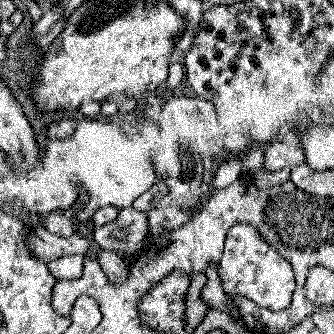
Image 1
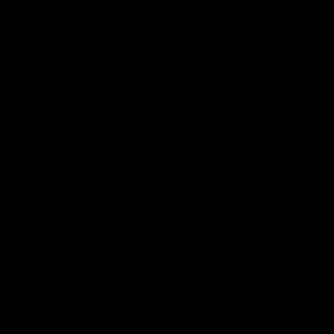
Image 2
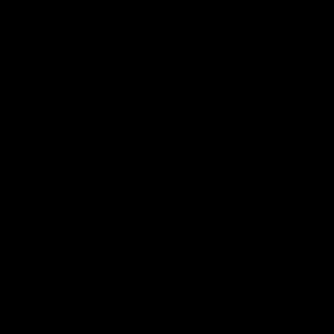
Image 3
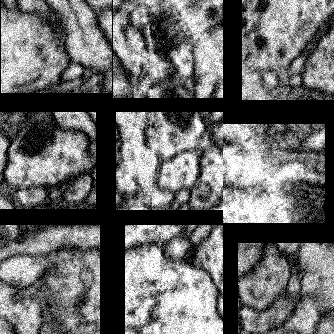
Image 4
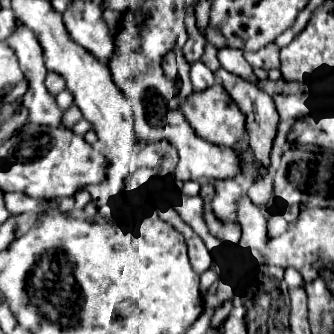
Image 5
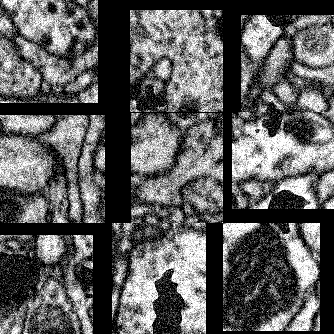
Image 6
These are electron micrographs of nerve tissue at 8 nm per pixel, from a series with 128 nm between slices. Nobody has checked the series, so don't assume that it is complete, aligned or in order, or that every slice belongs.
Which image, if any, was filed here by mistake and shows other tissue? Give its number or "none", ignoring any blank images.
none

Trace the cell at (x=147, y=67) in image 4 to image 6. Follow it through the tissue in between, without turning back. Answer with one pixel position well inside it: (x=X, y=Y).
(x=264, y=27)

